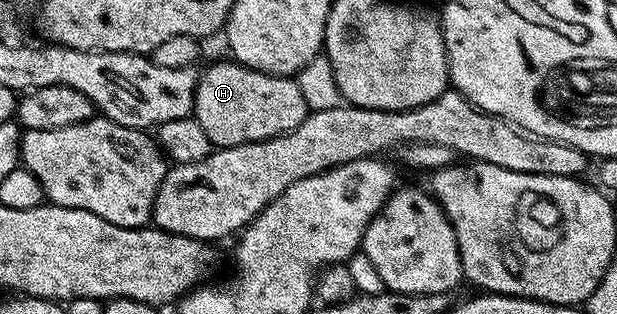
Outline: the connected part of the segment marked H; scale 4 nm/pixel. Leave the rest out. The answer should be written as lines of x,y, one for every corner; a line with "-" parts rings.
234,60
219,61
199,73
193,117
204,128
212,146
228,149
250,141
267,141
293,131
308,115
308,107
291,77
258,73

